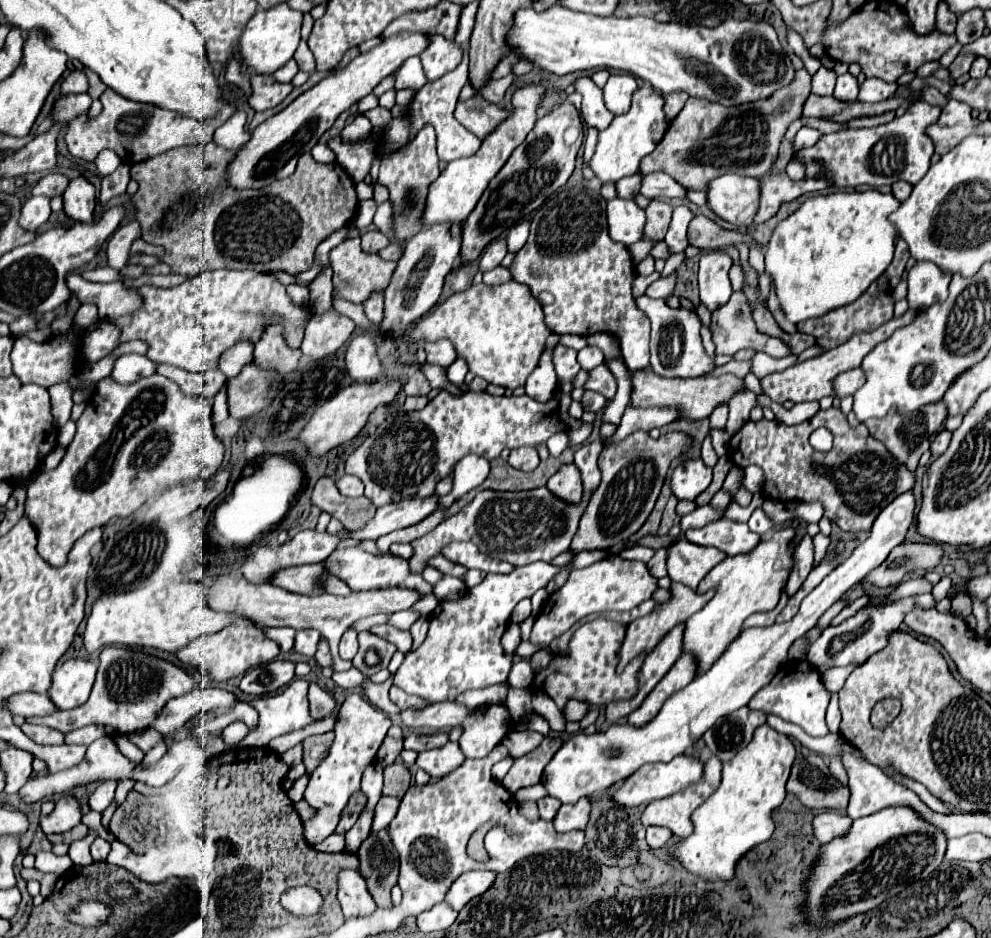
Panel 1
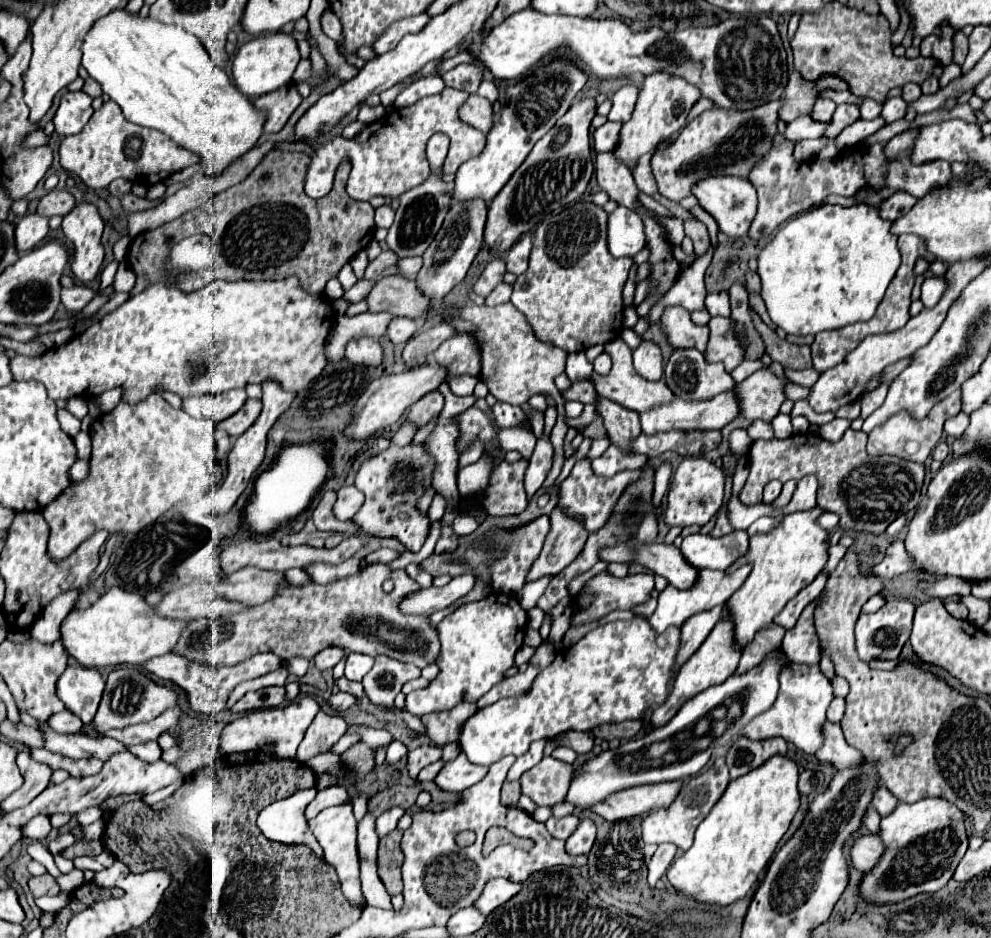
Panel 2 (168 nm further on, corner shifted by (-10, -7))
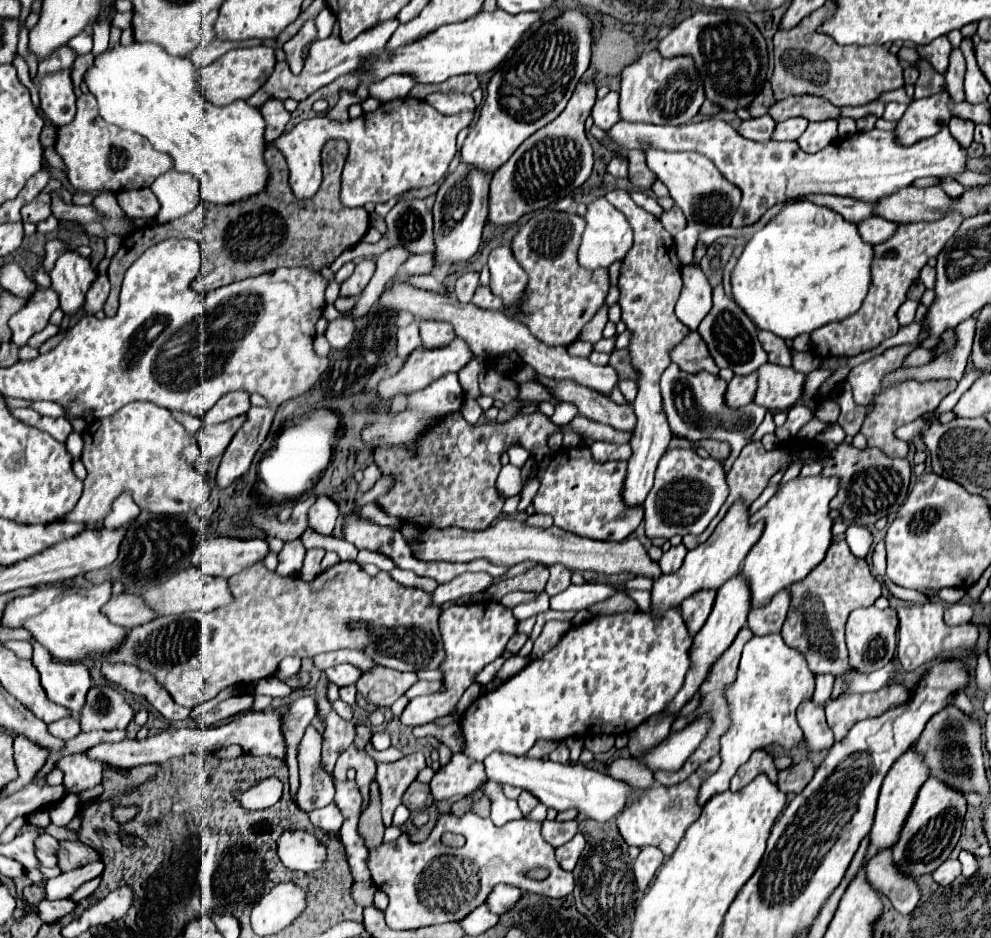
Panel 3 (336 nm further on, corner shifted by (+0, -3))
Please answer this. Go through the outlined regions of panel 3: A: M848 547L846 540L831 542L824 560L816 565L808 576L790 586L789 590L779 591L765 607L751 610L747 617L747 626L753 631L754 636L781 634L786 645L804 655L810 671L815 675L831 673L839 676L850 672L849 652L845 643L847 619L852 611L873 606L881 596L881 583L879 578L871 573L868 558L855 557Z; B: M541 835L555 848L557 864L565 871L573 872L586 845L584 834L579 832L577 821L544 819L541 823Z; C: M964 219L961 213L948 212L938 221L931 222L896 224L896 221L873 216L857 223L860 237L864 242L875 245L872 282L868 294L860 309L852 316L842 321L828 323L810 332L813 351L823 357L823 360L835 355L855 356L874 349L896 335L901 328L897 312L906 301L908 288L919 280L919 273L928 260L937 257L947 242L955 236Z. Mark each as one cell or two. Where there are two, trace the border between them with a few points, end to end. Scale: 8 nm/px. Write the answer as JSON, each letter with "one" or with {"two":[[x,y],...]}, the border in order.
{"A":{"two":[[789,590],[790,602],[780,630],[781,633]]},"B":{"two":[[578,832],[564,844],[559,844],[555,848]]},"C":{"two":[[900,224],[890,236],[875,246]]}}

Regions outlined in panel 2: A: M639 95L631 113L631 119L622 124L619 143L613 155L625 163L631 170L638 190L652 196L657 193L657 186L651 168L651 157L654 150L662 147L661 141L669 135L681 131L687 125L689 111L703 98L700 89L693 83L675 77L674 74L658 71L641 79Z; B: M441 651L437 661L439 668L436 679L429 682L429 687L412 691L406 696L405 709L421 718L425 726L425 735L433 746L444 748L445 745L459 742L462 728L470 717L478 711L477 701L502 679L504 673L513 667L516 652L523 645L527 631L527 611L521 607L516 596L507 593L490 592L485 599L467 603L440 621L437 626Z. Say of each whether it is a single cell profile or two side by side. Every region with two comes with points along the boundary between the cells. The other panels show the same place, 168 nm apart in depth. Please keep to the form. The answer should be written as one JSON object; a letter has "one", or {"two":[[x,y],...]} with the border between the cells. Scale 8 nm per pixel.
{"A":{"two":[[651,154],[649,152],[644,153],[633,164],[631,170]]},"B":{"two":[[476,703],[462,700],[447,710],[434,711],[425,714],[421,718]]}}

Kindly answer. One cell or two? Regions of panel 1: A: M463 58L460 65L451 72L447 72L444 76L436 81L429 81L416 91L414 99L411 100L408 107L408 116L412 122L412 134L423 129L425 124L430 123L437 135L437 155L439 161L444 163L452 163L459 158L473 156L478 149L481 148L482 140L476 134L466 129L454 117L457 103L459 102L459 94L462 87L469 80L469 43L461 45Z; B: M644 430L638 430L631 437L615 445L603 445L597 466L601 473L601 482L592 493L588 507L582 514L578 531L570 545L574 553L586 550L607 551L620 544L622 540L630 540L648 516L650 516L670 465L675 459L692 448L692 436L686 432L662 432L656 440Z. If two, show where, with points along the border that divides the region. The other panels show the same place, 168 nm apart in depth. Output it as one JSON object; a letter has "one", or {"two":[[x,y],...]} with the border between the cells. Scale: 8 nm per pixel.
{"A":"one","B":"one"}

